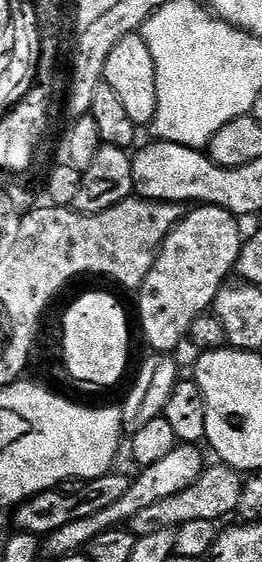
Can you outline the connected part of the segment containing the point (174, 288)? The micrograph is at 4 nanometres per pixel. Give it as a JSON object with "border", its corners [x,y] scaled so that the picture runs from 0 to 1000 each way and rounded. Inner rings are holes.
{"border":[[[756,365],[748,370],[695,386],[691,395],[653,415],[645,425],[615,438],[615,450],[603,452],[584,480],[561,491],[553,507],[538,511],[534,528],[557,530],[553,546],[538,552],[538,573],[569,585],[569,609],[588,625],[660,626],[676,614],[721,593],[721,578],[760,564],[763,559],[786,557],[802,550],[805,537],[794,528],[767,530],[767,507],[798,502],[813,488],[798,479],[813,473],[813,450],[844,452],[855,445],[901,447],[912,438],[905,422],[916,420],[920,409],[905,404],[908,390],[882,377],[866,377],[832,367]]]}

